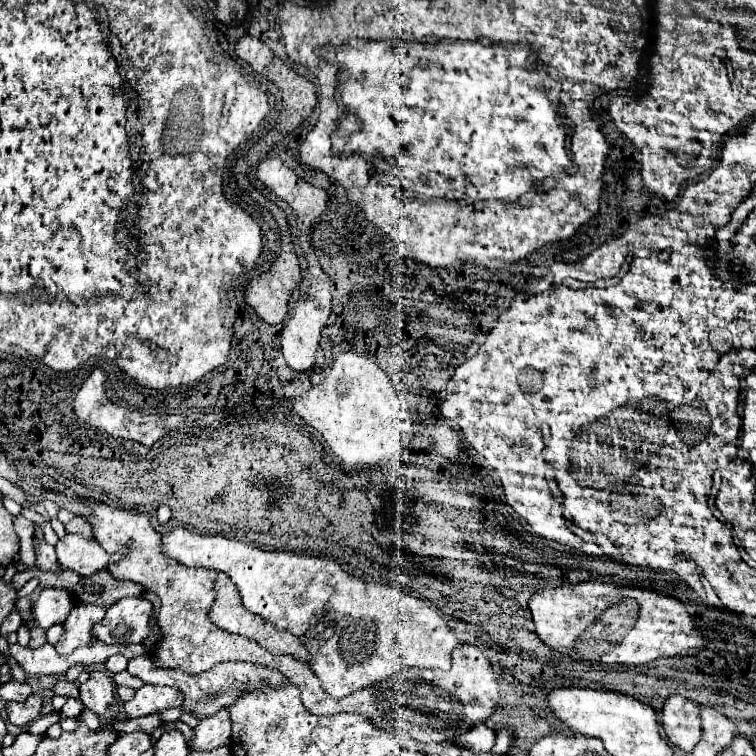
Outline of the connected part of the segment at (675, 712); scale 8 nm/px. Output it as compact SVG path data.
M670 696L662 708L662 726L674 746L692 752L702 736L702 718L698 704L690 702L684 696Z

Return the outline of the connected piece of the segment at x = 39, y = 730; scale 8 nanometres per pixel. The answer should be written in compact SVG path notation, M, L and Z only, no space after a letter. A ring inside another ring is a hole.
M58 714L40 716L38 720L34 720L34 722L30 722L30 724L26 726L26 732L30 732L30 734L46 734L48 726L54 724L54 722L58 722Z

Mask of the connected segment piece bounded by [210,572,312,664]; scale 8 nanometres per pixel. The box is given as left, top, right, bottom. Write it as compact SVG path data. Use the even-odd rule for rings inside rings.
M218 574L218 582L216 582L216 600L214 600L214 606L210 608L210 620L220 626L222 630L228 630L232 634L240 634L240 636L246 636L250 640L254 640L256 644L260 644L262 648L266 648L268 652L274 652L274 654L288 654L292 658L296 658L298 662L304 662L304 664L310 664L310 654L306 652L306 648L302 646L302 642L298 638L294 638L294 634L290 632L278 632L270 622L266 622L262 616L258 614L252 614L250 610L244 608L242 600L240 600L240 594L236 590L236 584L226 576L226 574Z

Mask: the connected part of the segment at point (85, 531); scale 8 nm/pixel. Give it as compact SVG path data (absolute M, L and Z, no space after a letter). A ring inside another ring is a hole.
M72 518L68 524L66 524L66 532L78 532L82 534L84 538L90 538L92 536L92 526L84 520L84 518Z

